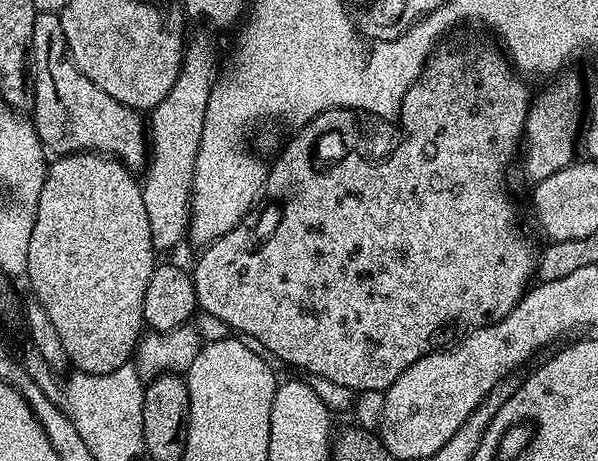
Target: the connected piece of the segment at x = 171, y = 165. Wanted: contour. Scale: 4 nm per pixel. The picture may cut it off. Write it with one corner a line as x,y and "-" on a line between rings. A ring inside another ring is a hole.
197,31
183,51
181,72
171,85
171,93
159,101
147,119
147,166
144,168
141,196
147,205
147,221
151,221
153,246
158,252
177,247
189,230
189,202
193,196
195,157
199,153
199,137
203,137
203,117
207,117
207,97
218,74
217,51
213,39
205,31

